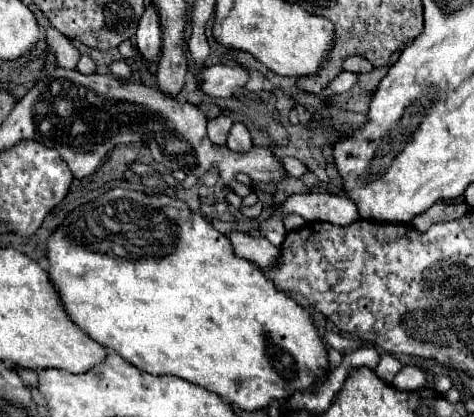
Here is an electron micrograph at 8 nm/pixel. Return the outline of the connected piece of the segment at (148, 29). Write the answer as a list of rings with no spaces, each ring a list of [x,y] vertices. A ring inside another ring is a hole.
[[[150,3],[138,23],[136,31],[136,45],[144,59],[154,59],[162,45],[162,29],[160,29],[160,17],[156,13],[156,7]]]

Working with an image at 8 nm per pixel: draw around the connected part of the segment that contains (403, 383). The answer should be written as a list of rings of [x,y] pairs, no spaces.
[[[406,365],[392,381],[392,387],[396,389],[404,389],[404,391],[414,391],[414,389],[420,389],[422,385],[426,383],[426,377],[424,373],[414,367],[414,365]]]

